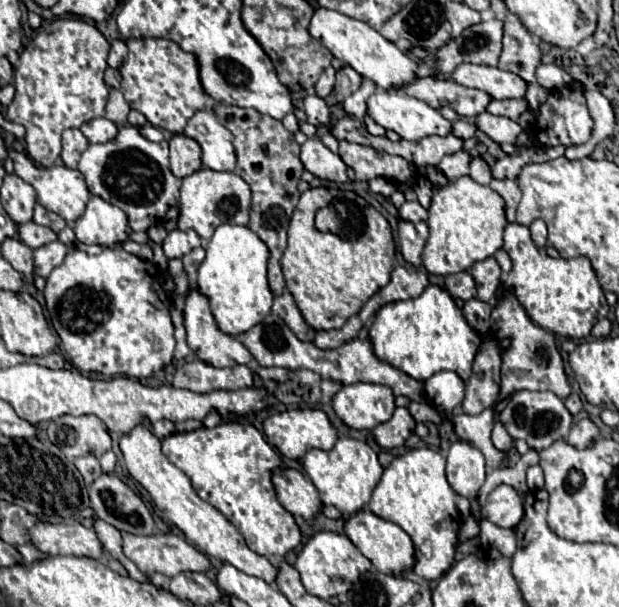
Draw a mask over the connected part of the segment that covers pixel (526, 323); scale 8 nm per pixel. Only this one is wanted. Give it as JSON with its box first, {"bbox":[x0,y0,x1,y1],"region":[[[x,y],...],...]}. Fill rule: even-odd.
{"bbox":[492,290,572,400],"region":[[[506,290],[504,298],[492,312],[492,332],[496,338],[510,338],[512,344],[502,356],[502,382],[500,382],[500,400],[514,390],[550,390],[560,398],[568,398],[572,388],[564,374],[562,356],[558,352],[554,334],[536,326],[518,304],[516,296]]]}

